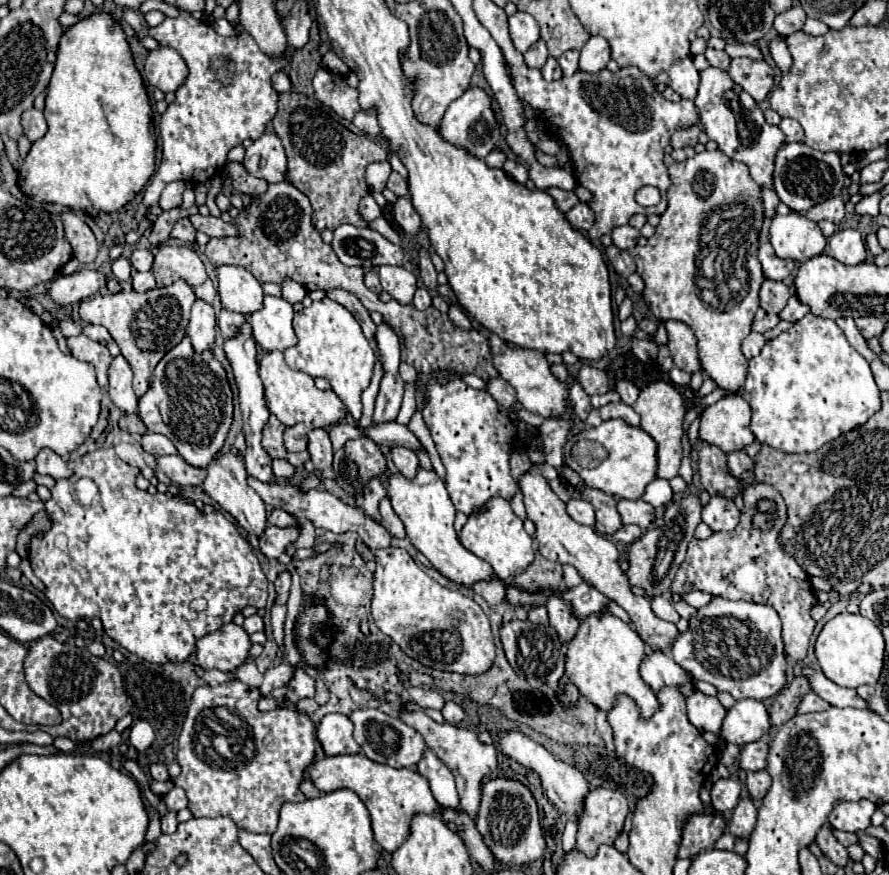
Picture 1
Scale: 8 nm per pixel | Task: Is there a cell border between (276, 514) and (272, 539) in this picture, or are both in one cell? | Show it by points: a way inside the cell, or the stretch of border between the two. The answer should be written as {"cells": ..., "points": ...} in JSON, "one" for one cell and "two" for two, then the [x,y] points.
{"cells":"two","points":[[269,523],[277,527],[288,527],[299,524]]}

